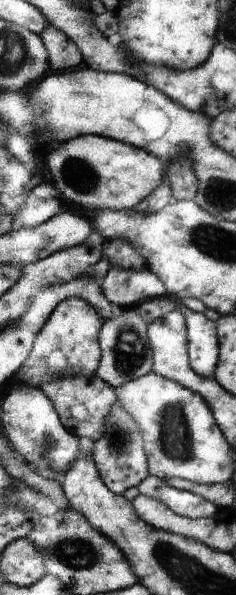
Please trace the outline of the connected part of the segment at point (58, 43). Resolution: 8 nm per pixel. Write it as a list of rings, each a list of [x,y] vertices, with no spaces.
[[[48,24],[43,39],[51,53],[51,68],[58,73],[85,65],[85,56],[79,44],[56,25]]]

